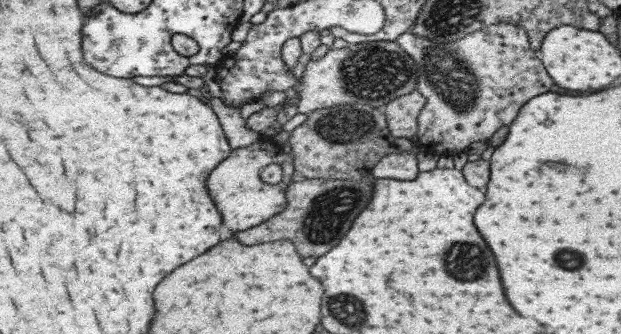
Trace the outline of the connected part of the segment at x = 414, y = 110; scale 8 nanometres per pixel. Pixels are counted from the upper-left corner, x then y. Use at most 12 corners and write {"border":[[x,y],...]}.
{"border":[[415,89],[386,103],[382,112],[390,135],[417,134],[424,97]]}

